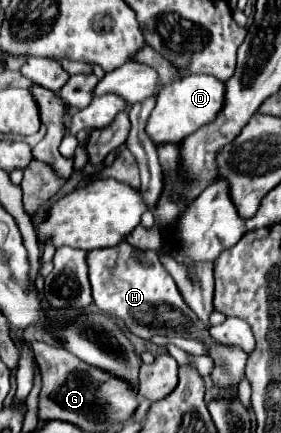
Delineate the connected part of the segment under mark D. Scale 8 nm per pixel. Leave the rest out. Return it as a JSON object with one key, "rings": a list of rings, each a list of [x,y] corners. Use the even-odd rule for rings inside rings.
{"rings":[[[193,74],[181,80],[175,80],[161,88],[157,94],[157,104],[147,120],[145,132],[153,140],[153,144],[165,144],[165,142],[181,142],[181,138],[187,138],[203,124],[211,122],[217,112],[223,106],[223,82],[207,76],[207,74]]]}

